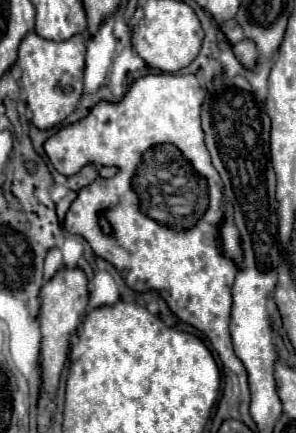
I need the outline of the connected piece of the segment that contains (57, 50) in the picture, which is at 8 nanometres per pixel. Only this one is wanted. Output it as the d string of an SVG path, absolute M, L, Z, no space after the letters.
M27 34L19 46L19 66L21 66L21 86L25 90L27 106L33 114L31 122L45 130L61 124L77 106L83 90L83 68L85 68L85 40L81 34L65 42L53 42Z

